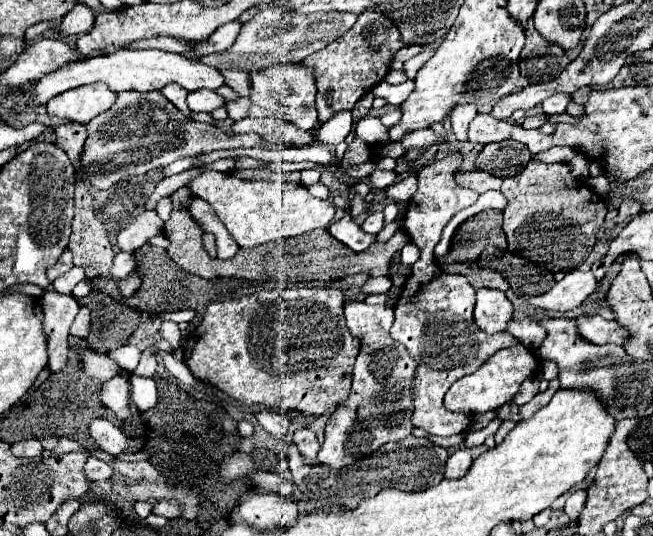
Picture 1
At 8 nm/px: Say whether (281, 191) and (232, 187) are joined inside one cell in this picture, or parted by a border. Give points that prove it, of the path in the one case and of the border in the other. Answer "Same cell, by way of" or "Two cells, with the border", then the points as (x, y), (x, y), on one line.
Same cell, by way of (255, 199)

